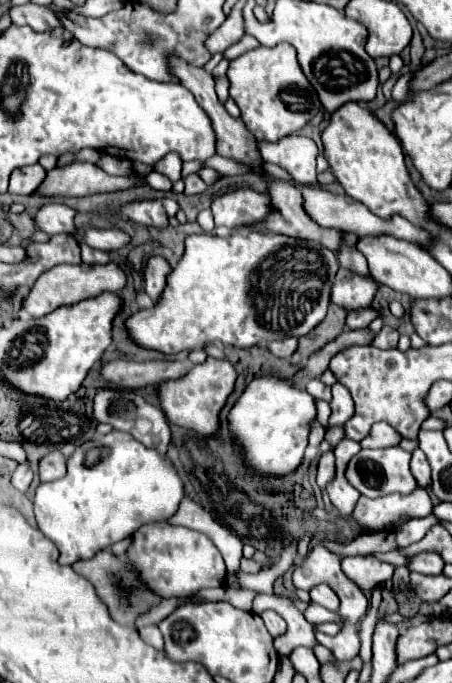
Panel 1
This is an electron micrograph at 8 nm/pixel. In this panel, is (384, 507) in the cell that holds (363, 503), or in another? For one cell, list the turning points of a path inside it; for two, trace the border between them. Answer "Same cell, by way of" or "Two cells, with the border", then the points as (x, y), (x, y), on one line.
Same cell, by way of (373, 506)

